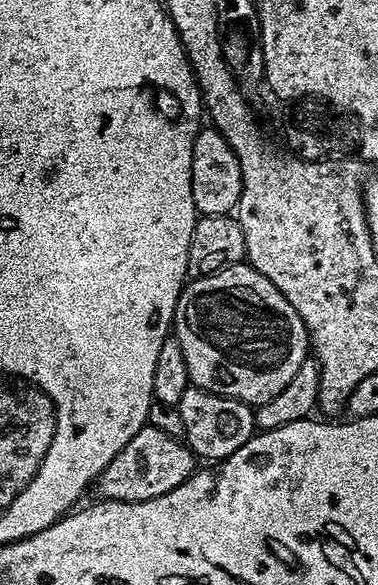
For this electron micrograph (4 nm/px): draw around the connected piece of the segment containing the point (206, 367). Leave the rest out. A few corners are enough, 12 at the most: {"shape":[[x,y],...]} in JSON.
{"shape":[[247,262],[185,282],[191,386],[253,409],[310,355],[294,305]]}

